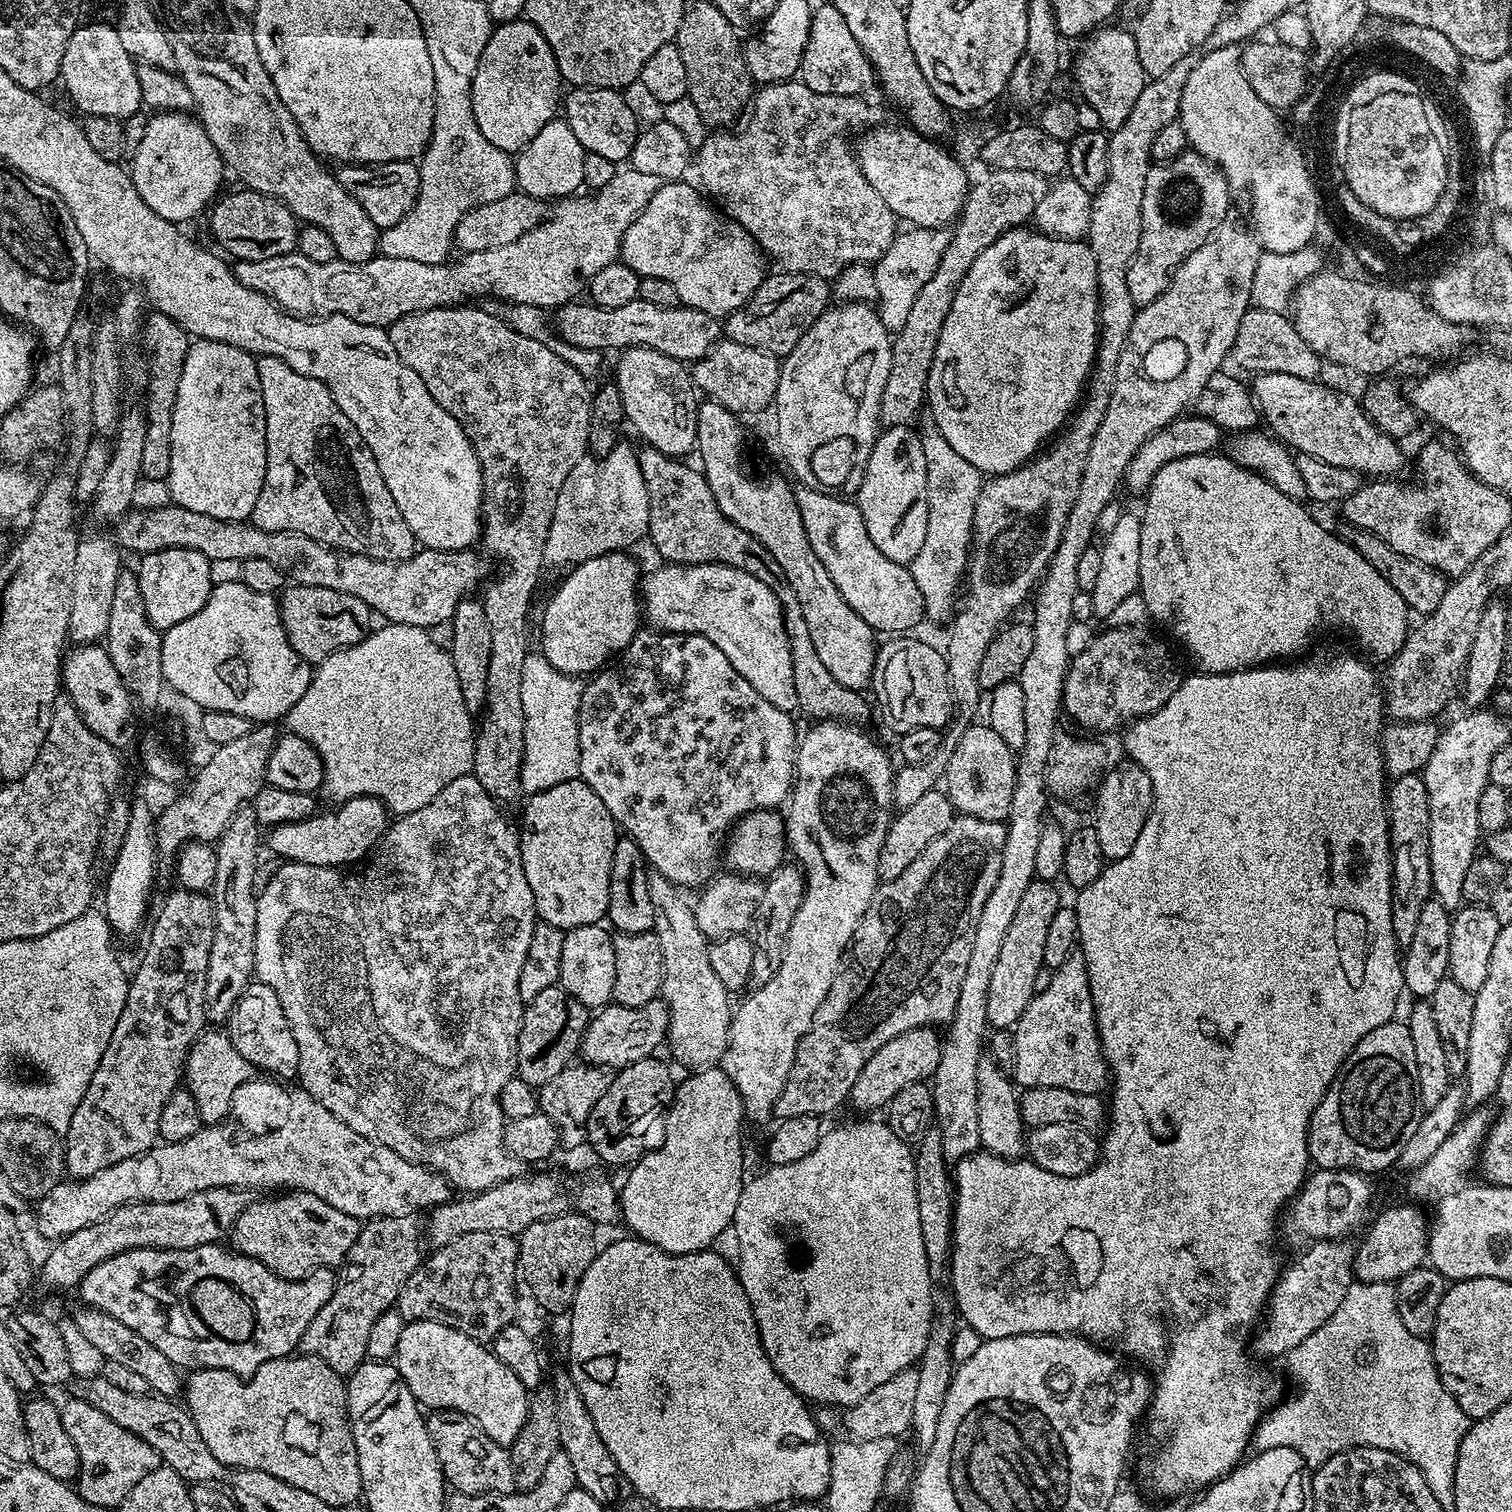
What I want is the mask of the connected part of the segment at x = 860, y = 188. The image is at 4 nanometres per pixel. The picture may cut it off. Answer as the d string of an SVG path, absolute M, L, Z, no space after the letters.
M793 78L778 84L763 85L755 93L754 103L750 108L750 115L747 117L748 125L741 132L732 132L736 130L720 130L715 134L709 135L704 143L698 148L698 164L700 160L700 180L704 183L703 191L722 209L723 215L741 224L744 229L755 238L757 244L769 257L772 256L777 260L781 269L790 272L805 272L810 275L816 275L825 278L835 278L839 275L840 270L854 263L867 264L880 260L886 250L890 250L892 240L898 235L898 217L892 213L890 206L882 202L878 190L866 182L866 174L862 174L860 164L856 160L856 154L851 143L844 141L844 135L851 130L855 124L873 123L872 112L868 109L867 99L858 96L839 96L838 94L818 94L810 90L799 79Z

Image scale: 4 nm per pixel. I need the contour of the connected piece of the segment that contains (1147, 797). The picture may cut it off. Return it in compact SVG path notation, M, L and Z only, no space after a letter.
M1123 762L1109 767L1095 789L1096 821L1094 827L1098 834L1098 843L1102 845L1105 861L1121 860L1134 850L1134 842L1138 842L1138 834L1142 834L1142 826L1146 826L1148 815L1152 809L1152 783L1150 774L1142 770L1142 766L1131 762Z

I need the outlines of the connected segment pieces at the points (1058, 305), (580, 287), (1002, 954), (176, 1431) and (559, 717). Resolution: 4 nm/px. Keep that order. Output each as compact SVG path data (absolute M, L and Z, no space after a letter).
M1032 226L1014 227L1008 232L1003 232L993 244L986 246L986 250L982 250L982 254L978 254L978 258L974 258L974 266L966 270L954 294L950 314L946 314L942 334L936 343L934 362L930 366L926 408L927 411L932 411L929 412L930 418L936 423L936 429L942 434L942 438L946 438L946 442L950 442L955 452L962 454L962 458L966 458L970 466L974 466L979 472L989 477L1001 476L1022 467L1064 427L1066 421L1073 415L1074 409L1079 405L1096 362L1099 315L1096 263L1092 249L1084 240L1060 240L1056 236L1047 236L1045 232Z
M628 166L625 172L612 176L600 188L597 196L573 194L553 203L550 214L545 215L538 226L534 226L510 246L498 246L485 252L470 252L461 255L461 260L453 259L443 264L414 262L410 258L390 258L379 254L361 264L351 264L342 259L330 262L310 262L299 250L287 252L274 258L261 260L242 260L235 265L236 277L247 288L262 292L294 316L301 318L319 318L322 316L345 316L354 318L354 322L369 324L375 328L387 329L398 318L409 316L431 308L451 308L476 302L479 296L501 296L504 300L513 300L516 304L529 304L532 308L555 310L562 304L571 304L579 292L585 291L589 280L608 264L620 256L620 243L624 241L624 232L634 222L634 218L648 205L660 189L661 180L654 174L642 174L642 170Z
M1035 879L1030 886L1026 886L1026 894L1018 901L1018 910L1014 913L1014 918L1010 921L1010 930L1006 930L1006 938L1002 941L1002 950L998 953L998 962L994 965L994 974L990 978L990 994L986 998L986 1014L989 1025L996 1030L1011 1029L1022 1018L1022 1010L1036 995L1034 990L1034 977L1038 975L1038 970L1044 967L1042 950L1046 943L1046 933L1050 927L1050 921L1054 914L1062 907L1060 892L1056 889L1055 883L1047 880Z
M102 1374L69 1379L67 1388L67 1395L71 1399L86 1402L94 1406L94 1410L102 1410L102 1414L106 1414L110 1422L118 1422L118 1426L130 1430L130 1434L142 1438L142 1442L152 1447L160 1455L161 1461L173 1468L186 1482L193 1485L220 1482L224 1472L226 1473L226 1466L218 1462L218 1458L214 1458L210 1450L206 1450L206 1442L202 1442L202 1434L198 1434L198 1426L194 1426L192 1417L175 1399L155 1394L126 1394L126 1390L106 1382Z
M529 654L522 666L522 710L524 711L524 761L520 775L520 787L531 794L558 786L558 782L570 782L580 774L580 693L582 684L575 676L560 672L542 654Z

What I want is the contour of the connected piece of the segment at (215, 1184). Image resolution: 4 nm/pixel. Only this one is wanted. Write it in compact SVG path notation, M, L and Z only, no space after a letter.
M253 1078L242 1082L242 1086L238 1086L238 1090L234 1090L232 1101L230 1102L230 1110L220 1124L209 1124L202 1126L190 1138L186 1138L182 1142L174 1142L173 1144L157 1143L148 1149L143 1156L139 1157L135 1162L124 1160L120 1164L115 1164L98 1170L90 1178L84 1180L62 1180L53 1190L48 1192L46 1196L37 1201L38 1208L38 1224L39 1232L50 1238L49 1240L63 1239L72 1233L76 1233L80 1229L84 1229L88 1225L92 1225L96 1221L100 1221L102 1217L108 1216L114 1209L132 1201L147 1202L178 1202L178 1198L186 1198L195 1192L202 1190L210 1190L211 1188L234 1188L237 1190L249 1190L248 1188L272 1188L268 1190L299 1190L309 1192L318 1198L322 1198L322 1202L326 1202L330 1206L334 1206L334 1210L342 1210L342 1214L350 1214L354 1219L367 1222L370 1220L379 1220L382 1216L411 1216L420 1214L420 1211L431 1209L438 1204L444 1204L448 1200L453 1199L454 1192L450 1187L447 1178L440 1175L439 1172L433 1172L431 1168L423 1164L415 1164L406 1158L402 1158L394 1150L390 1150L381 1144L375 1144L370 1138L362 1138L362 1134L354 1134L354 1130L350 1130L350 1126L346 1126L346 1122L342 1122L342 1118L338 1118L334 1114L330 1114L330 1110L326 1110L326 1106L322 1106L322 1102L318 1102L308 1092L299 1086L289 1086L284 1082L277 1082L272 1078Z

